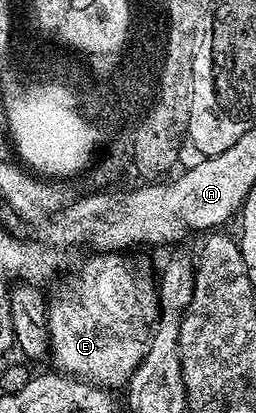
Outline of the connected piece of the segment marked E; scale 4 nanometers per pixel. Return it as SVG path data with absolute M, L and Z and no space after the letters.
M97 253L95 257L88 261L76 275L71 275L55 291L55 296L50 297L47 304L47 338L49 340L49 359L55 362L60 372L77 379L85 379L89 383L98 383L101 387L108 389L122 388L130 379L132 373L141 365L141 361L147 352L147 345L151 342L151 333L156 323L159 322L159 289L156 276L151 276L151 271L143 263L138 263L135 259L126 259L123 253Z

